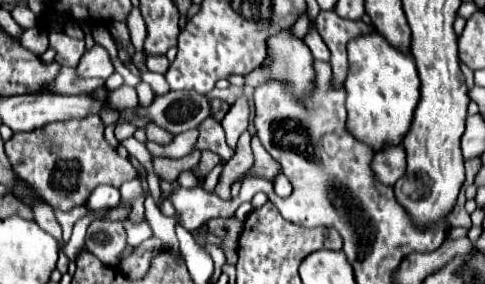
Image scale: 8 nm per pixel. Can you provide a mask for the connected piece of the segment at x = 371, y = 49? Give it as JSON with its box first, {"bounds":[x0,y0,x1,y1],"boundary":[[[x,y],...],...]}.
{"bounds":[346,29,420,151],"boundary":[[[376,29],[356,37],[348,43],[348,77],[346,85],[346,109],[348,109],[348,129],[362,143],[370,145],[374,151],[382,149],[384,143],[400,143],[410,127],[412,113],[418,105],[420,77],[412,53],[396,49],[384,35]]]}

